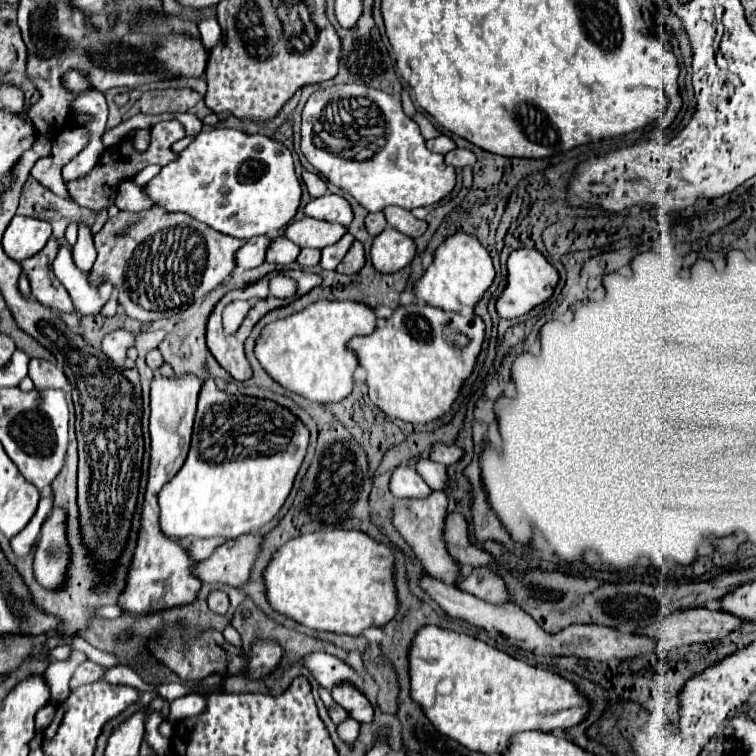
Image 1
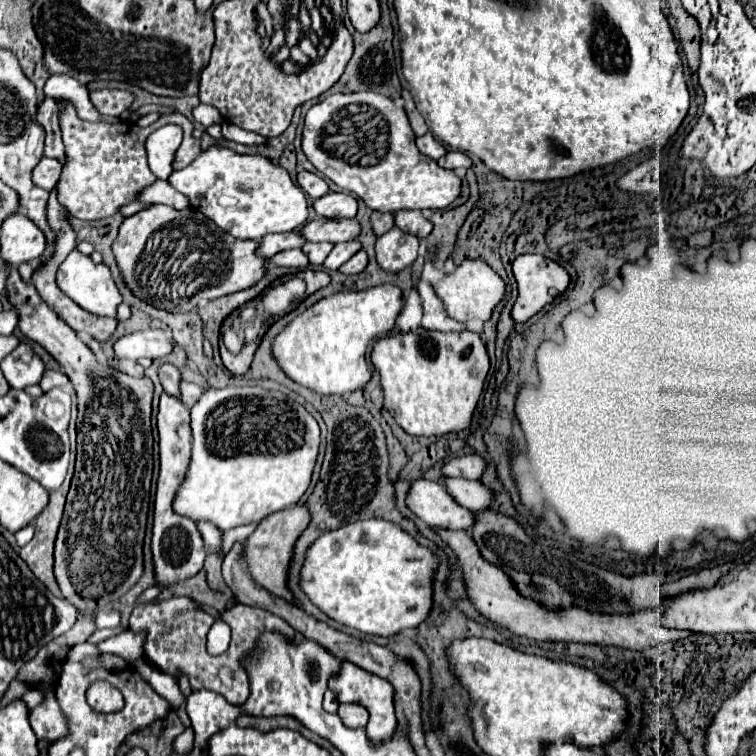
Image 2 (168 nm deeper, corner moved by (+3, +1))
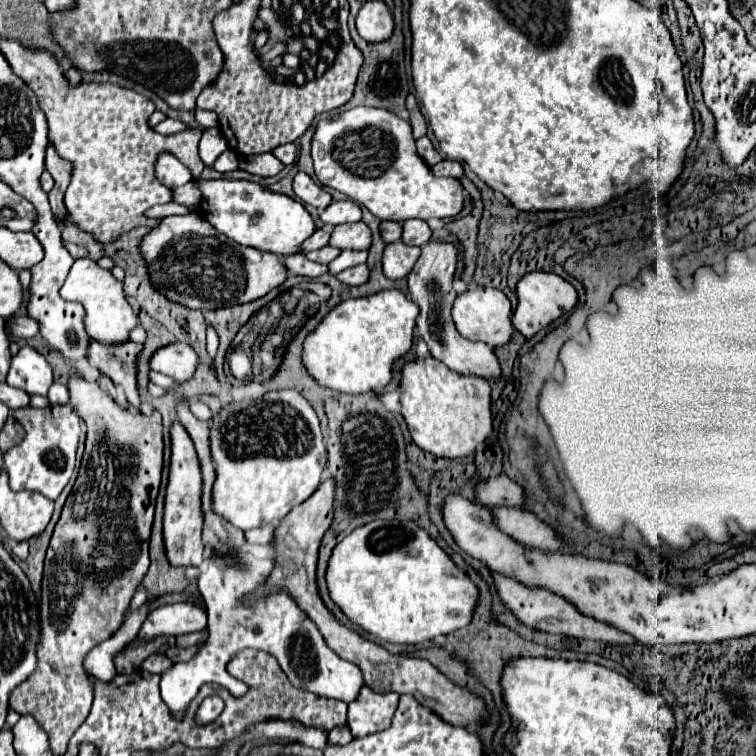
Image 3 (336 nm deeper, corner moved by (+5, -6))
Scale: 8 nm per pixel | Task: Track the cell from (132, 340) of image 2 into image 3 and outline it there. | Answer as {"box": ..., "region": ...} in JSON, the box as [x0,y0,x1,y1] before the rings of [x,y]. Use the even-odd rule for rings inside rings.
{"box":[149,341,199,381],"region":[[[177,341],[173,345],[159,349],[151,357],[149,365],[153,371],[161,371],[177,381],[189,381],[195,375],[195,369],[199,365],[199,357],[189,345]]]}

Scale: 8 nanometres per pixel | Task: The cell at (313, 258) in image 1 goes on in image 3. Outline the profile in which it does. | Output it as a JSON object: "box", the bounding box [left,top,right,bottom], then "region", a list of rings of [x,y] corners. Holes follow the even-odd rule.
{"box":[307,247,341,263],"region":[[[323,247],[323,249],[317,249],[317,251],[309,251],[307,253],[307,259],[311,259],[311,261],[315,261],[315,263],[331,263],[337,255],[341,253],[341,249],[337,249],[337,247]]]}

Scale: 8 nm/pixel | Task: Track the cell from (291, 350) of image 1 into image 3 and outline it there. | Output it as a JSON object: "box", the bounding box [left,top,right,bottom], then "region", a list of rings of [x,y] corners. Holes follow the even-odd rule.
{"box":[303,289,419,395],"region":[[[399,289],[339,303],[303,343],[307,371],[323,387],[339,393],[359,395],[383,389],[393,379],[393,363],[411,351],[417,315],[419,307]]]}

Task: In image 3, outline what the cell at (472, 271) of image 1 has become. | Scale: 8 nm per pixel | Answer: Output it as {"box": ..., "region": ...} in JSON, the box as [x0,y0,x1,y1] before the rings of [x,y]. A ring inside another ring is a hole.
{"box":[453,287,513,347],"region":[[[481,287],[477,291],[465,291],[455,299],[453,319],[457,331],[469,341],[483,341],[491,347],[501,347],[511,341],[513,323],[511,323],[511,303],[505,293],[499,293],[491,287]]]}

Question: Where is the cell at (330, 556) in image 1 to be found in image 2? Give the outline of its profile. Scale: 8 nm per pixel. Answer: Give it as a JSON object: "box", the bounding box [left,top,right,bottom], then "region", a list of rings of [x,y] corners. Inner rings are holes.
{"box":[299,520,437,636],"region":[[[357,520],[319,536],[305,554],[299,572],[299,586],[307,598],[335,622],[355,628],[363,634],[393,636],[401,628],[413,628],[423,622],[431,608],[431,576],[437,566],[435,556],[419,546],[399,526],[385,520]]]}

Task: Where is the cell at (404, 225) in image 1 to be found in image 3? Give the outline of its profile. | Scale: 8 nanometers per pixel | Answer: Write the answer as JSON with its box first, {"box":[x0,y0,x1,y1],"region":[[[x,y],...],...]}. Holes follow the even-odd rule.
{"box":[403,219,431,245],"region":[[[409,219],[403,223],[403,243],[405,245],[425,245],[431,239],[431,229],[421,219]]]}

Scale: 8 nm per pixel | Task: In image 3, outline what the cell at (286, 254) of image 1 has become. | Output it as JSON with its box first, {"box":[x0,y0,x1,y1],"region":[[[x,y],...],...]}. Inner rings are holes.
{"box":[283,255,329,279],"region":[[[289,255],[283,263],[287,265],[289,273],[303,275],[303,277],[309,277],[309,279],[317,279],[317,277],[321,277],[329,271],[327,265],[319,265],[315,261],[309,261],[305,255]]]}

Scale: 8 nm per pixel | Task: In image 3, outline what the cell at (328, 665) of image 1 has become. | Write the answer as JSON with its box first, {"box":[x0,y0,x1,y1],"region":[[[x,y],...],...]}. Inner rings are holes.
{"box":[349,685,399,737],"region":[[[363,685],[359,699],[349,705],[349,729],[353,737],[365,737],[377,731],[383,731],[391,725],[393,713],[397,709],[399,695],[397,693],[373,693]]]}

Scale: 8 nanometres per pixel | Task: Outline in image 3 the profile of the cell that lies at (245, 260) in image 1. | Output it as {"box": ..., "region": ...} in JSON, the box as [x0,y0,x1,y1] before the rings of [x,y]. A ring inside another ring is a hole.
{"box":[303,227,331,251],"region":[[[321,227],[317,229],[309,239],[307,243],[303,243],[303,251],[311,251],[311,249],[323,249],[329,245],[329,237],[331,237],[331,227]]]}

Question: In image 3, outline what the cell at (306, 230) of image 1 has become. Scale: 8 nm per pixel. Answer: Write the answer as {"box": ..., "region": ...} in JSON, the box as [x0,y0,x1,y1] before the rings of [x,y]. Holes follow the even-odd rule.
{"box":[331,223,371,251],"region":[[[345,223],[337,225],[331,235],[331,245],[339,249],[357,249],[357,251],[367,251],[371,247],[371,229],[363,223]]]}

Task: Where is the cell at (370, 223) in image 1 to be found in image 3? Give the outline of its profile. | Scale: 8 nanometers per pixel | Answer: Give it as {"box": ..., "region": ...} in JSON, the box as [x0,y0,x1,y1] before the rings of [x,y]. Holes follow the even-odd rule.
{"box":[379,221,403,243],"region":[[[383,221],[379,229],[381,229],[381,237],[383,237],[385,243],[401,241],[401,233],[403,233],[401,223],[395,223],[395,221]]]}

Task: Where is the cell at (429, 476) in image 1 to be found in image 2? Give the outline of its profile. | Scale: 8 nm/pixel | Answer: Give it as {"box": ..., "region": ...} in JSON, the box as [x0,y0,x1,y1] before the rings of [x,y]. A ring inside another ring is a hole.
{"box":[443,478,493,510],"region":[[[443,478],[443,486],[449,492],[449,496],[453,500],[457,500],[457,504],[461,504],[467,510],[485,510],[491,504],[493,494],[481,486],[475,480],[465,480],[465,478]]]}

